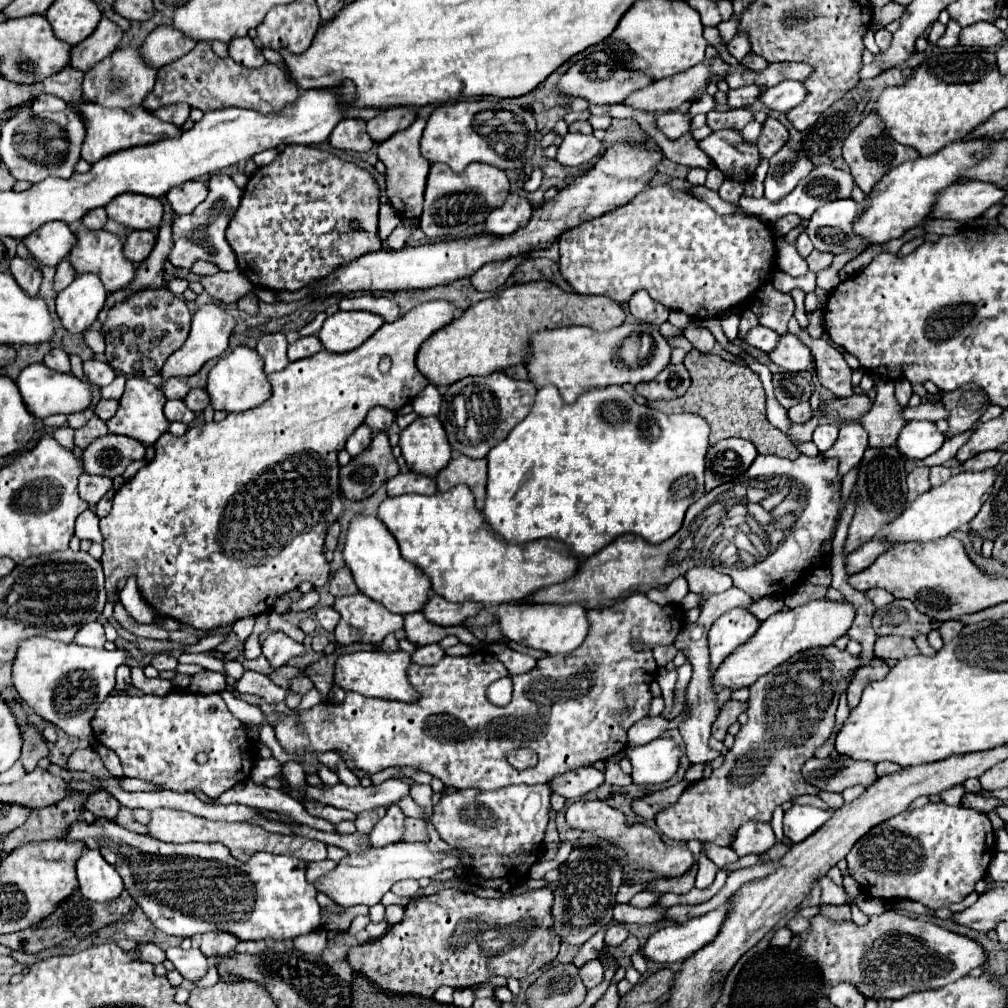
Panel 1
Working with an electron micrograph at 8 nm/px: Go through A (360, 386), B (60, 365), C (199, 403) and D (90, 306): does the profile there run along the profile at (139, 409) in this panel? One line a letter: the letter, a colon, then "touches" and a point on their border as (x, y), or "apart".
A: touches (159, 436)
B: apart
C: apart
D: apart

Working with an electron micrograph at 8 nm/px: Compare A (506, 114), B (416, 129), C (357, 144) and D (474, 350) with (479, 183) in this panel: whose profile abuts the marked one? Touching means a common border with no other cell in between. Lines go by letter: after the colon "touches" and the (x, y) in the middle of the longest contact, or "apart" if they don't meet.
A: touches (468, 166)
B: touches (423, 192)
C: apart
D: apart

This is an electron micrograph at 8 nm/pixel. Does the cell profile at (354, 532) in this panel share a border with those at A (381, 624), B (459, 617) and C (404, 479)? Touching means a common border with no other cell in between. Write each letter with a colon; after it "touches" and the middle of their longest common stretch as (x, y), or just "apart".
A: touches (380, 603)
B: touches (426, 601)
C: apart

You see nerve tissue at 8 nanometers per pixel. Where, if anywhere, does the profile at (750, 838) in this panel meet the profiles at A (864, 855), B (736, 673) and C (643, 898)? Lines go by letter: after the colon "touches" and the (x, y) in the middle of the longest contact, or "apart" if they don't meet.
A: apart
B: apart
C: apart

